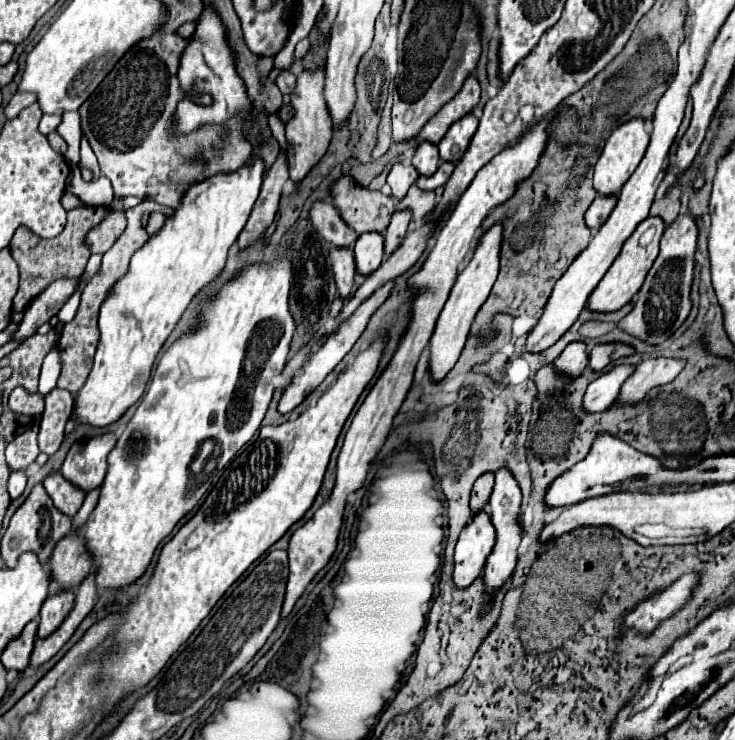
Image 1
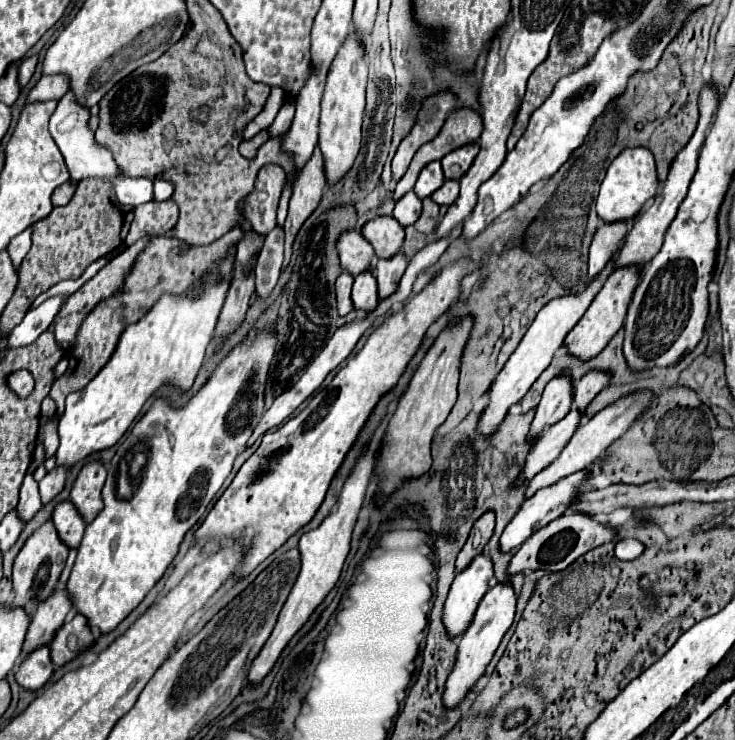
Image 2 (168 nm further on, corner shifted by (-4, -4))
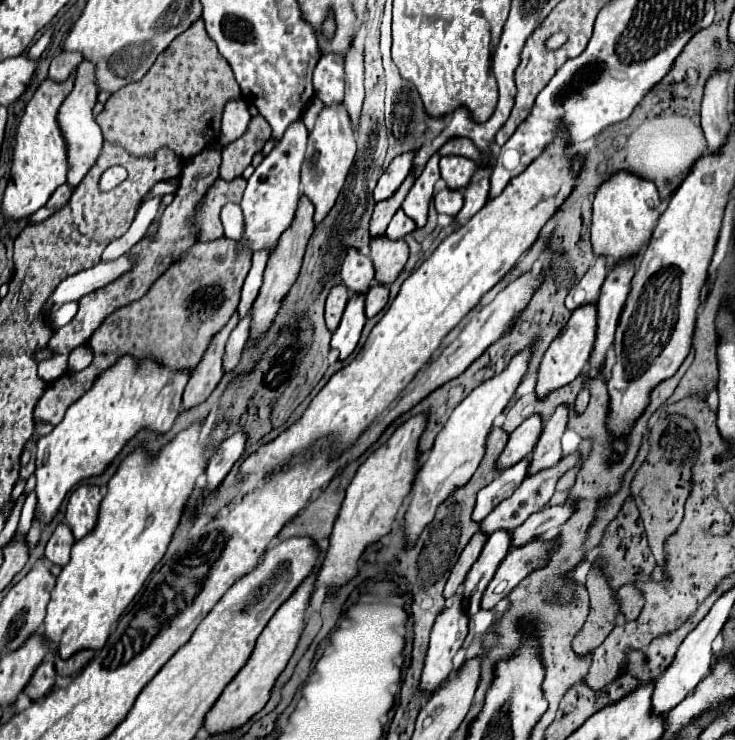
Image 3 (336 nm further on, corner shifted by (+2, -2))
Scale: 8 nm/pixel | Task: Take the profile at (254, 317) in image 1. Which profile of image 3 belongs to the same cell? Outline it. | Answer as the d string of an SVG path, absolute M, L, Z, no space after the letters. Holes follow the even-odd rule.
M219 421L217 427L211 429L209 439L199 443L203 423L193 423L167 443L155 459L149 459L143 451L135 451L121 463L107 485L95 529L81 541L75 541L71 561L61 569L51 591L41 635L61 659L69 659L83 649L95 651L105 645L113 625L165 555L185 501L197 485L197 479L205 473L207 455L215 453L223 443L227 427L227 421Z

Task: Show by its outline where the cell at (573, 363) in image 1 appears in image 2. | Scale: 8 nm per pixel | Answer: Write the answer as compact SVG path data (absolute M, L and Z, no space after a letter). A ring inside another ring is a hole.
M561 373L557 377L553 377L541 397L541 403L537 407L533 425L531 425L531 437L541 435L545 425L555 425L557 421L561 421L573 403L573 383L571 383L571 375L569 373Z

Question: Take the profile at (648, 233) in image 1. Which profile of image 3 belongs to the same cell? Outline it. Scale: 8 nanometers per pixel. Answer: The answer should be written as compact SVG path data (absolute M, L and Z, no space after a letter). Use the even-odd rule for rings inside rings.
M585 305L585 309L573 311L569 323L561 329L559 337L549 345L545 351L539 373L537 373L537 385L535 385L535 395L537 399L545 399L549 393L555 389L569 385L575 377L581 375L581 369L585 369L585 361L589 361L589 349L593 347L593 329L595 329L595 305Z

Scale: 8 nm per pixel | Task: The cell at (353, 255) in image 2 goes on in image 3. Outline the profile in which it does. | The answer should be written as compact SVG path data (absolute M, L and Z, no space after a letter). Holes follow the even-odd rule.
M351 249L345 257L345 265L341 269L343 285L359 295L365 295L371 289L375 277L375 269L369 257L363 257L359 251Z

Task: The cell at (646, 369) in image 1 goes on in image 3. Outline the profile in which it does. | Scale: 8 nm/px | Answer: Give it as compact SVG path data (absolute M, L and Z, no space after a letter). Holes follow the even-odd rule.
M567 455L567 457L563 457L553 469L547 469L545 473L537 473L537 477L527 477L527 479L517 487L517 491L515 491L511 497L507 497L501 505L497 505L497 509L493 509L493 513L489 513L489 515L481 521L479 531L485 533L485 535L491 535L491 533L495 533L495 531L499 531L499 529L513 531L515 527L519 527L521 523L525 523L525 519L527 519L529 515L533 515L533 513L545 509L547 503L549 503L549 499L551 499L553 493L555 493L555 485L557 485L557 479L561 477L561 473L565 473L565 471L571 469L571 467L575 467L577 461L579 461L577 455Z

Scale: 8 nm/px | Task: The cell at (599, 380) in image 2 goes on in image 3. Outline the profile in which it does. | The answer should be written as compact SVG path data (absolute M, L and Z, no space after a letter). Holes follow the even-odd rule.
M561 405L561 409L557 409L551 415L551 419L545 423L545 427L539 435L539 441L529 455L527 475L535 475L543 469L555 467L557 461L561 461L561 457L563 457L561 435L563 435L565 425L567 425L567 415L569 415L569 407Z

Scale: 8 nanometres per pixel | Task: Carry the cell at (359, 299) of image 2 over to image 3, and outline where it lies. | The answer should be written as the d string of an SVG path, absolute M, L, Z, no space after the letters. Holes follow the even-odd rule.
M363 295L361 297L351 297L349 305L343 313L341 325L337 327L337 331L331 337L331 349L339 351L339 361L345 361L357 347L359 337L361 337L361 329L365 325L365 313L363 313Z

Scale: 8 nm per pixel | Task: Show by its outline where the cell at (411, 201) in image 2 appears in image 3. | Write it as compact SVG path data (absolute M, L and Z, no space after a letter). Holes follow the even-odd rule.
M399 209L399 211L393 215L393 219L391 219L385 235L395 241L395 239L403 239L403 237L409 235L413 229L415 229L413 221L409 221L409 217L405 217L405 215L401 213L401 209Z

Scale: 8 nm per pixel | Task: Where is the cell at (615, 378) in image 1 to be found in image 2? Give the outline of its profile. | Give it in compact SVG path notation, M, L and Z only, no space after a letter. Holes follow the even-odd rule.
M571 409L559 423L555 423L547 433L543 433L537 445L531 449L531 455L527 455L527 469L523 469L523 479L535 477L543 467L555 461L555 455L563 451L563 447L581 427L585 417L585 413Z

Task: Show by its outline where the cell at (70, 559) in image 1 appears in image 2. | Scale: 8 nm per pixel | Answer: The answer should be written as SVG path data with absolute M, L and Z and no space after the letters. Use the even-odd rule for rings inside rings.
M55 589L45 601L41 601L37 613L31 619L21 657L31 653L35 647L47 645L53 639L55 629L59 629L61 623L69 617L71 609L73 601L67 597L67 589Z

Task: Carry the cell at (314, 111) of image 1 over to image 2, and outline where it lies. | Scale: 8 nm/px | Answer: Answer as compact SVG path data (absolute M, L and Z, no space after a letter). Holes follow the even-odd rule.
M317 145L313 155L309 157L309 161L295 175L293 195L289 201L289 215L285 221L285 265L289 263L291 243L299 231L299 227L313 213L313 209L319 205L319 199L327 187L323 163L325 163L325 159L323 159L323 153Z

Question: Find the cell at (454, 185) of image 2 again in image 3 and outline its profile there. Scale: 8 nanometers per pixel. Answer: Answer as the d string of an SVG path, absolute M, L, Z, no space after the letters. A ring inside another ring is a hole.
M443 189L435 195L435 209L437 213L445 213L449 217L455 217L463 207L463 193L453 189Z

